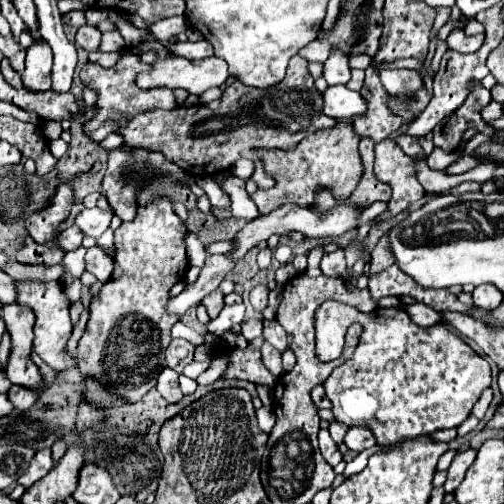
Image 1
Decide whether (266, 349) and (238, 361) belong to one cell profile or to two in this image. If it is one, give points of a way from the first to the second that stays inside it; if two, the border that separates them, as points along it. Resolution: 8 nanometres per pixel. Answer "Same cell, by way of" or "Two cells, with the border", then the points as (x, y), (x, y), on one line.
Two cells, with the border (259, 348), (262, 354), (263, 364), (265, 364), (265, 366), (269, 369), (269, 372), (271, 372), (271, 374), (274, 374), (275, 378)

